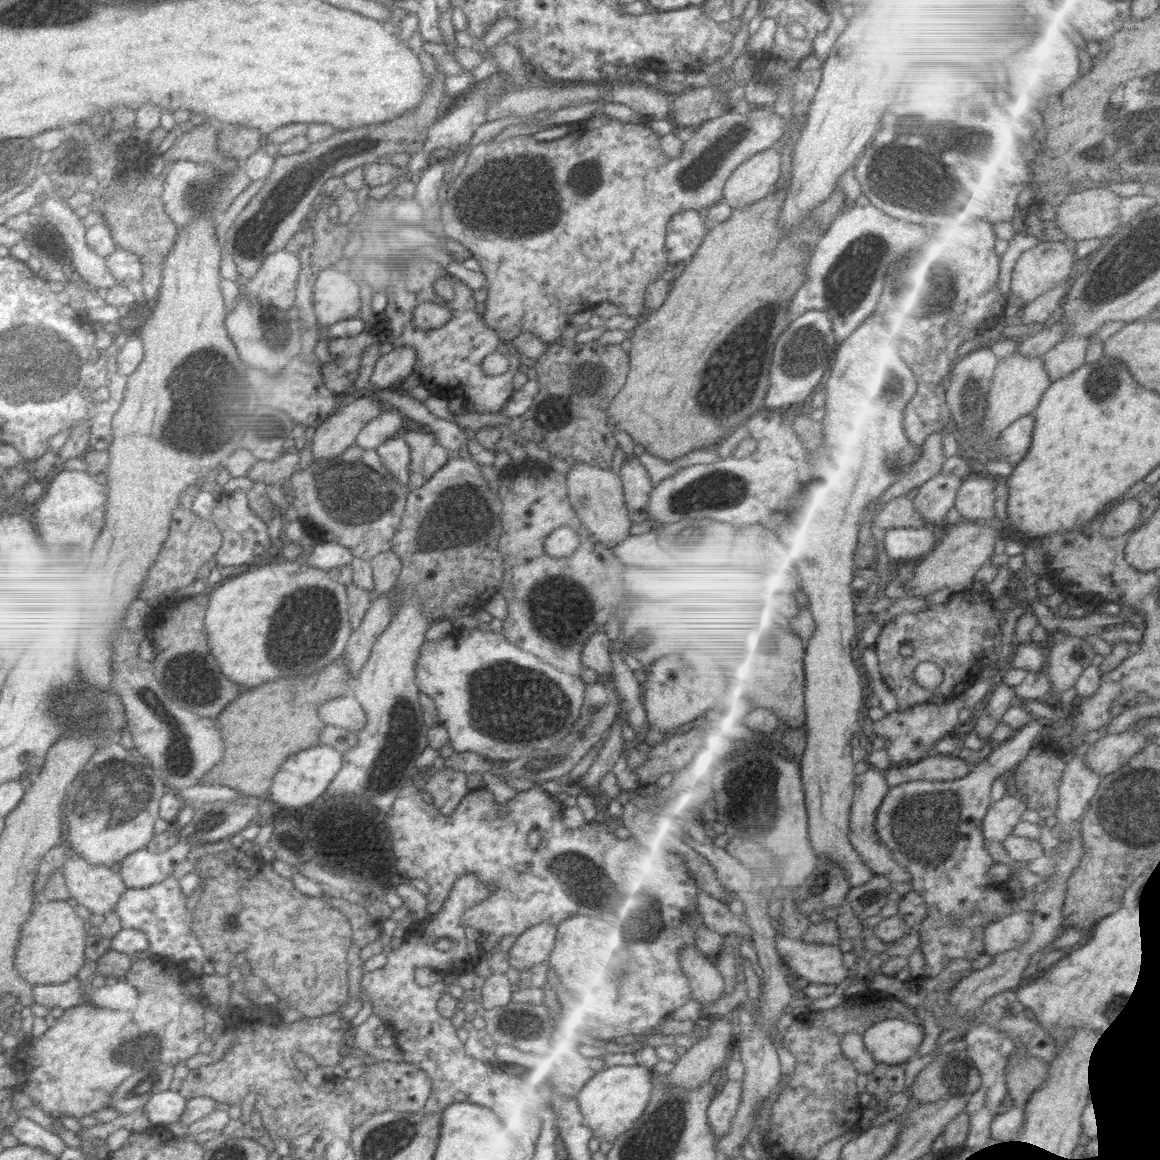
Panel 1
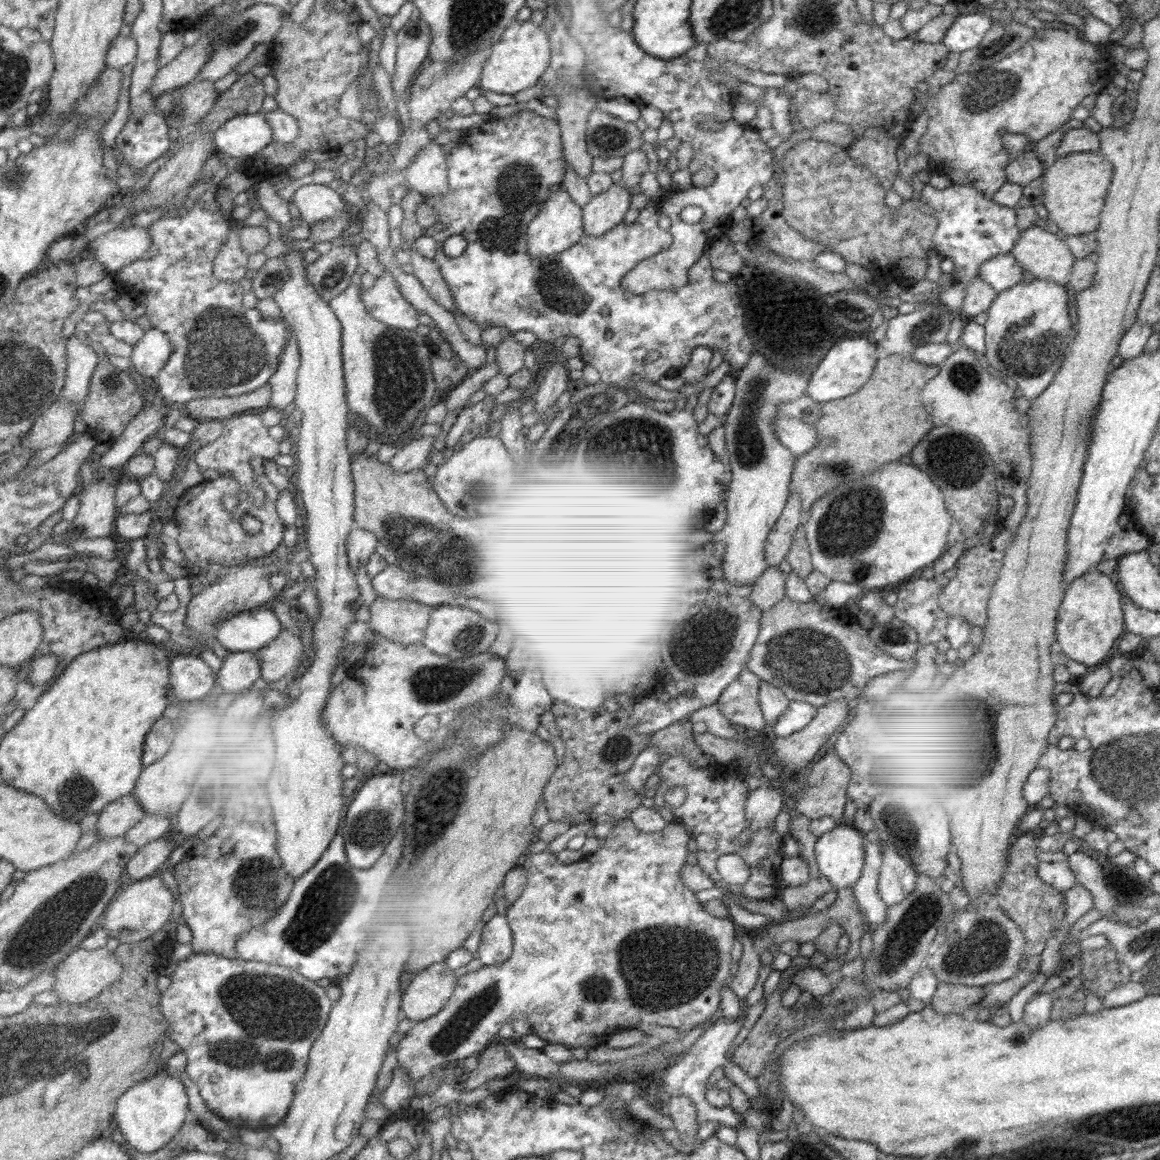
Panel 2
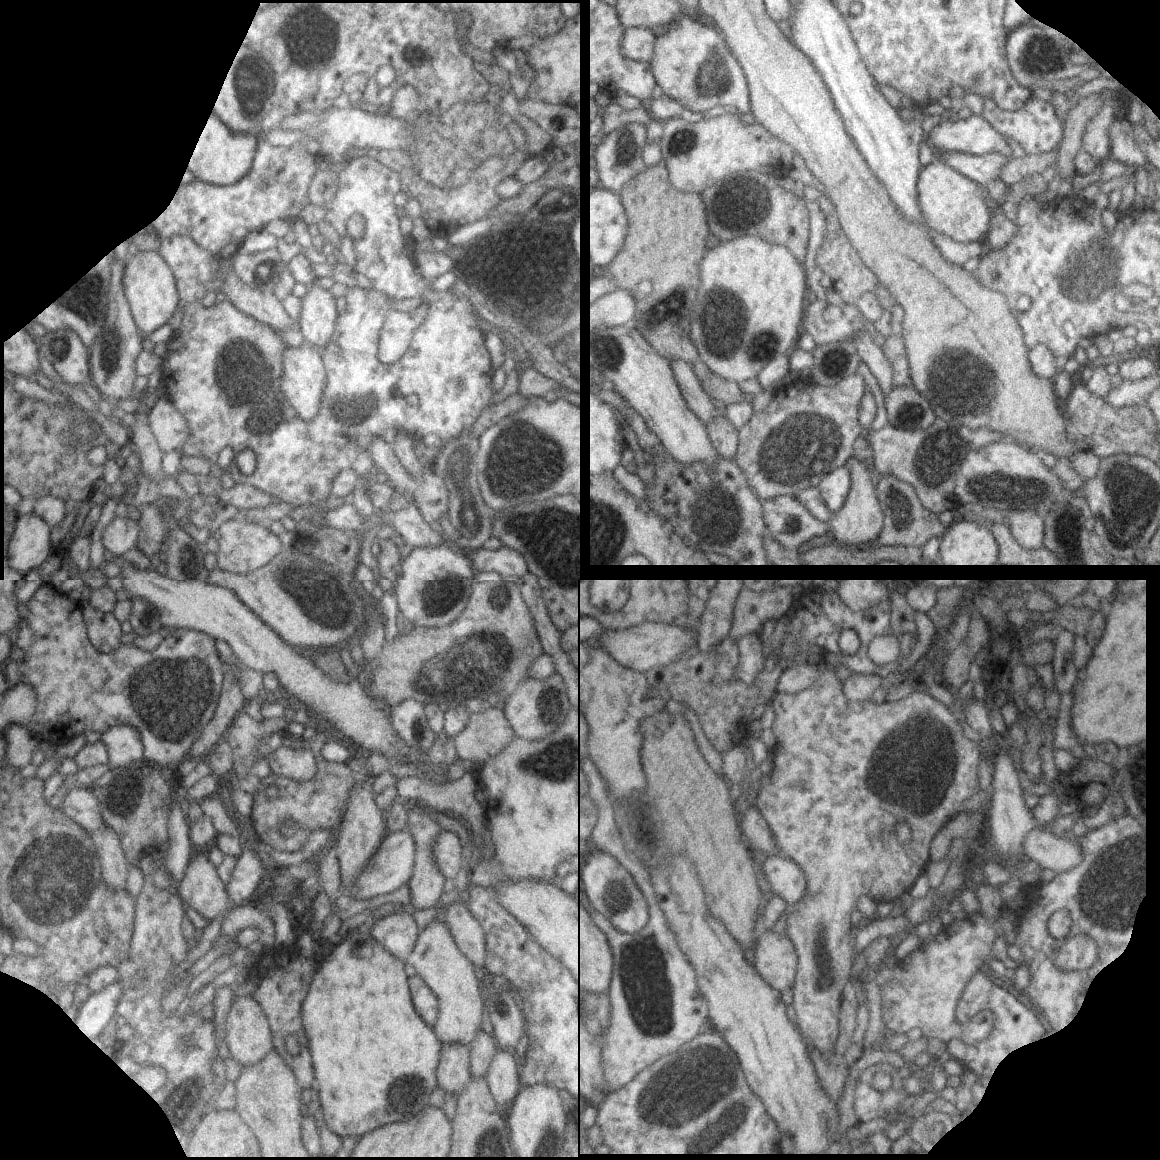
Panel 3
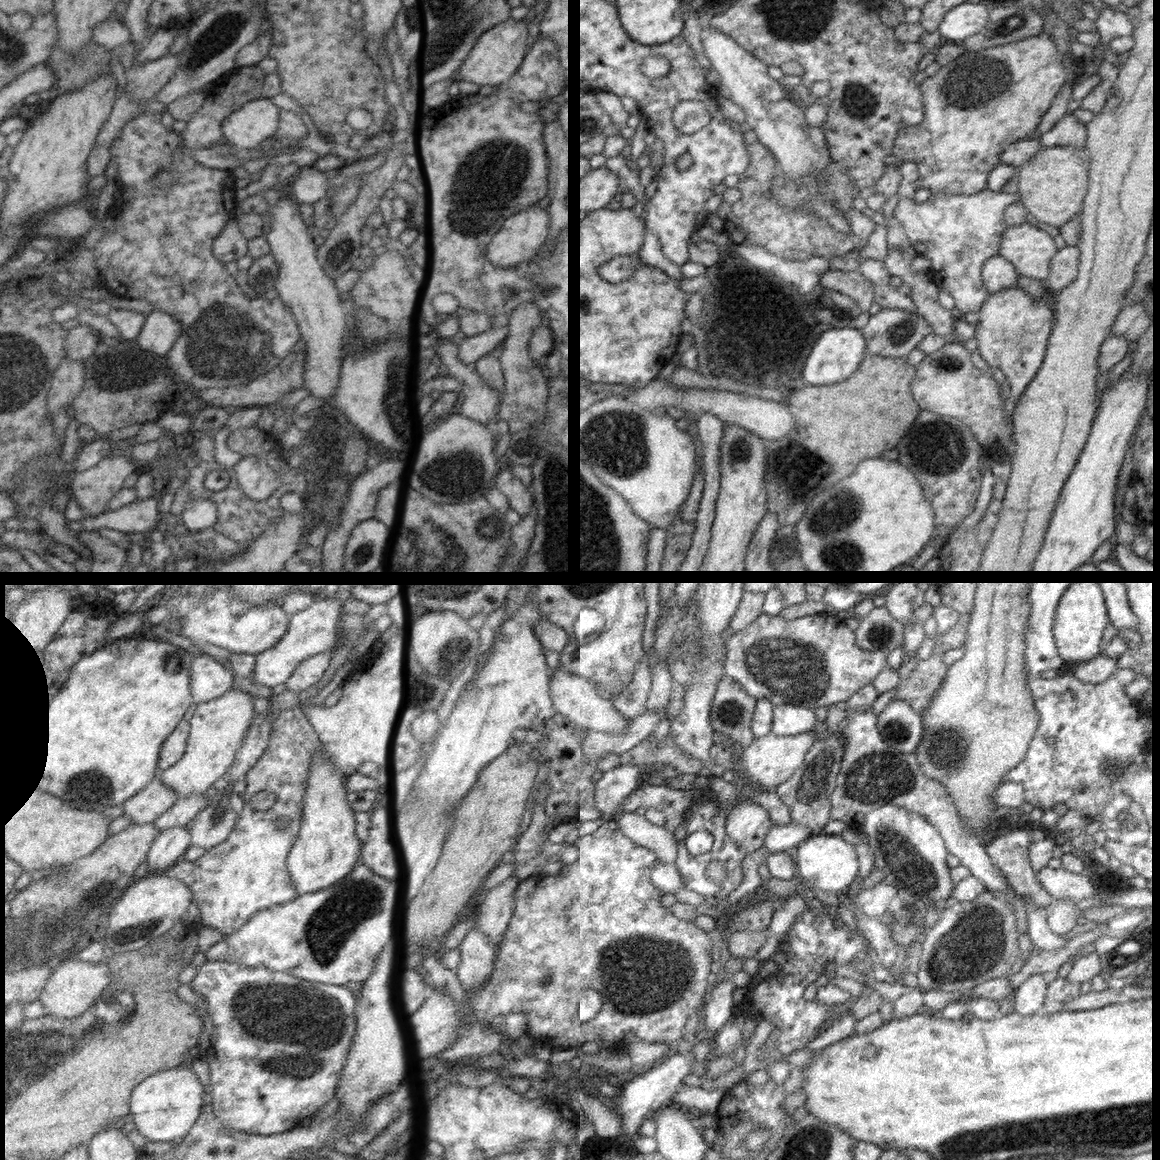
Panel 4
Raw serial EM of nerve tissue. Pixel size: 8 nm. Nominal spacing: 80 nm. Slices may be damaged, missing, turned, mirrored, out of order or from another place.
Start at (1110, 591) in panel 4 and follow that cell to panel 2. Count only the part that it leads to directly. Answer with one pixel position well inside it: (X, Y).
(1137, 620)

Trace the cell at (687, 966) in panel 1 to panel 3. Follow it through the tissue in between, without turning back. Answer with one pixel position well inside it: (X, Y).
(169, 427)

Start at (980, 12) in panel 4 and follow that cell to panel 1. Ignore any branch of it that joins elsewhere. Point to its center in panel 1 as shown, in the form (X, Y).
(167, 1107)

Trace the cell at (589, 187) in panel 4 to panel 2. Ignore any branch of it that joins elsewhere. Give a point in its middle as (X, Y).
(604, 211)

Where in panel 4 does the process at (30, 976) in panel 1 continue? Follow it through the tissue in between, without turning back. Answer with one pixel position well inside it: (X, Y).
(1053, 184)

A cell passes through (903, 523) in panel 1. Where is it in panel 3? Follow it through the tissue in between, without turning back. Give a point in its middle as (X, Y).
(448, 848)

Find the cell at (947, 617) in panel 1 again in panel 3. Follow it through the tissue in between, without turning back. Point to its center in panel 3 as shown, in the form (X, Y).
(319, 803)

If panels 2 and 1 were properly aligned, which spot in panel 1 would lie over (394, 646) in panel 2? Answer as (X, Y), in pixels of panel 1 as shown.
(768, 531)

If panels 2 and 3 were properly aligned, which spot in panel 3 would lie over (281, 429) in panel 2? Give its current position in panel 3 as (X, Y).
(267, 704)

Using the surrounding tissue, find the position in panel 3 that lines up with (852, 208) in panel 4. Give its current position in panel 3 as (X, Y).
(496, 130)

